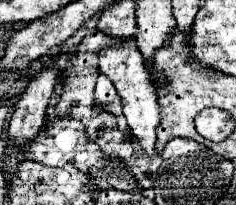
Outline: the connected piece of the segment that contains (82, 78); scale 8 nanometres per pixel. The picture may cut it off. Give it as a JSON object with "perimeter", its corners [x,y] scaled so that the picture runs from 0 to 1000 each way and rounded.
{"perimeter":[[[398,156],[347,185],[347,205],[322,224],[322,293],[246,371],[246,410],[220,449],[212,507],[203,507],[203,546],[195,546],[195,585],[220,595],[229,576],[314,576],[314,585],[347,585],[364,605],[373,663],[432,722],[432,741],[466,771],[517,771],[542,800],[542,829],[568,839],[568,868],[593,888],[602,917],[644,917],[653,898],[653,849],[678,810],[678,761],[669,771],[619,771],[610,741],[593,732],[585,683],[559,654],[525,654],[500,634],[492,605],[492,566],[475,546],[449,546],[449,527],[398,507],[398,410],[415,380],[415,244],[466,224],[466,215],[525,215],[534,195],[517,185],[483,185],[432,166],[432,156]]]}

